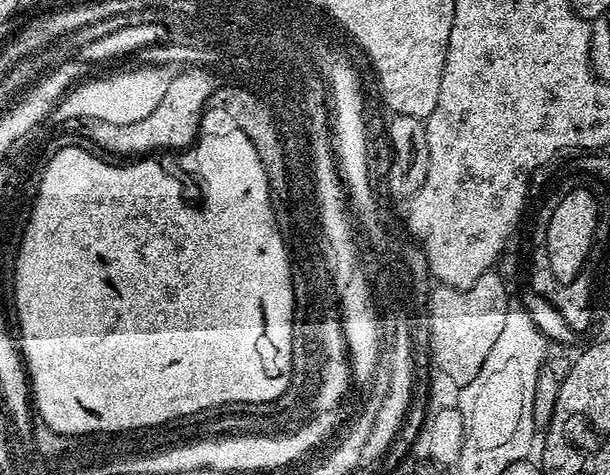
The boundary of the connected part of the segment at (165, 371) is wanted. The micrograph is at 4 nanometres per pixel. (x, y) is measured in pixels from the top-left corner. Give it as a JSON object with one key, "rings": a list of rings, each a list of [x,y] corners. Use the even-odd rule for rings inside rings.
{"rings":[[[209,126],[206,130],[205,145],[198,161],[200,180],[204,183],[204,201],[195,208],[184,201],[185,189],[178,182],[164,175],[159,167],[140,165],[135,166],[106,166],[100,161],[100,156],[91,156],[84,148],[66,147],[54,154],[47,165],[47,175],[42,177],[40,200],[34,202],[34,215],[31,226],[26,226],[24,236],[24,252],[18,257],[18,303],[20,316],[24,316],[24,345],[26,359],[32,360],[34,373],[34,398],[40,399],[40,412],[48,416],[48,424],[60,432],[92,432],[95,429],[128,428],[130,424],[152,424],[152,420],[164,420],[164,416],[176,416],[176,412],[192,412],[192,408],[205,408],[208,404],[220,404],[220,400],[268,400],[268,396],[276,396],[276,392],[284,392],[292,380],[292,355],[288,352],[288,335],[292,333],[294,322],[294,294],[288,292],[288,264],[284,261],[284,248],[280,244],[280,235],[272,228],[267,217],[266,174],[260,172],[260,160],[254,160],[252,144],[244,140],[243,134],[235,126],[221,128]]]}

